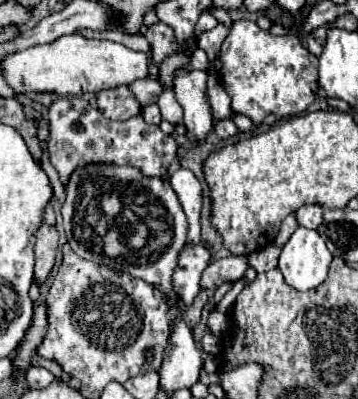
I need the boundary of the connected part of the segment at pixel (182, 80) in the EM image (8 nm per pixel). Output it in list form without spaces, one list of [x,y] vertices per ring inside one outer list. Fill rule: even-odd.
[[[185,68],[175,70],[175,98],[185,112],[183,122],[187,126],[187,132],[193,134],[197,142],[205,142],[209,132],[213,132],[213,110],[205,96],[205,82],[207,82],[207,72],[203,70],[185,70]]]

